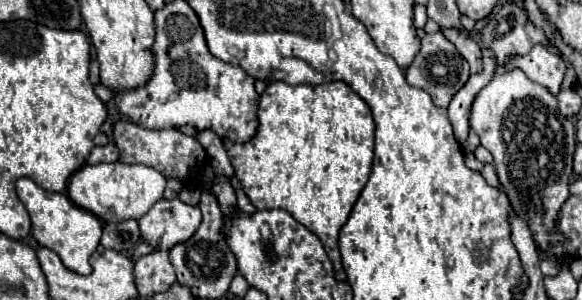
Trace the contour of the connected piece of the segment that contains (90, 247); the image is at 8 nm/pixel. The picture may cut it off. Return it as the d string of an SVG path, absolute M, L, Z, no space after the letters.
M20 178L16 182L16 192L30 214L32 236L38 240L38 244L54 250L68 270L78 274L90 274L92 268L88 264L88 258L100 244L102 236L100 220L92 212L78 208L64 192L48 192L38 184L34 184L30 178Z

